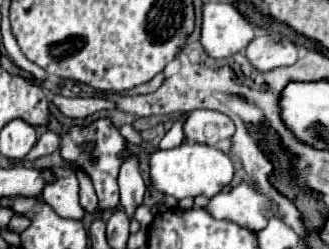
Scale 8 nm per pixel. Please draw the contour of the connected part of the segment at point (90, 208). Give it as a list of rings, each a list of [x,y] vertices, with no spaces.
[[[77,171],[77,177],[79,177],[79,199],[81,199],[81,205],[87,213],[95,213],[97,211],[97,195],[95,195],[95,189],[91,185],[91,179],[87,177],[85,171]]]

